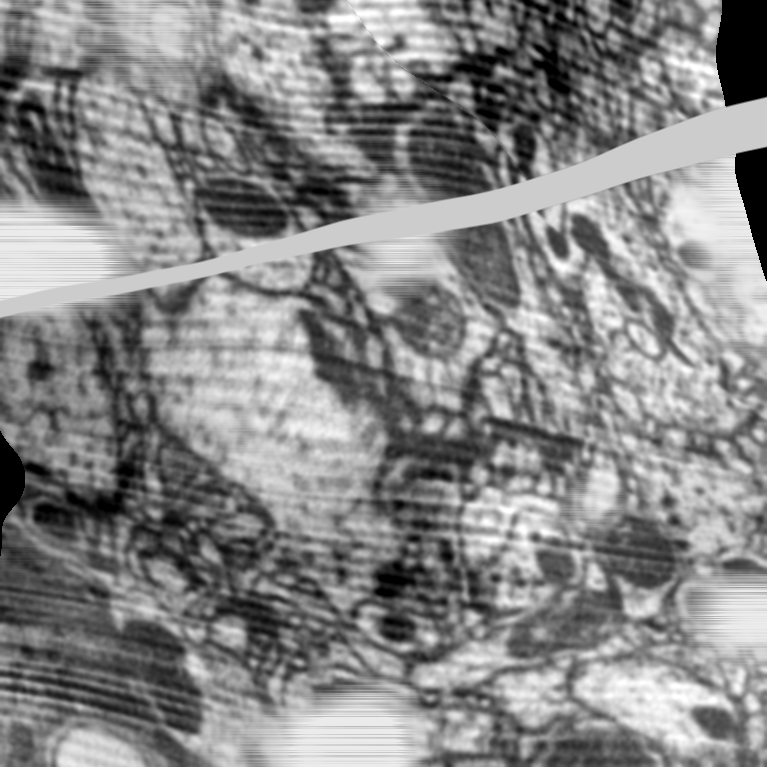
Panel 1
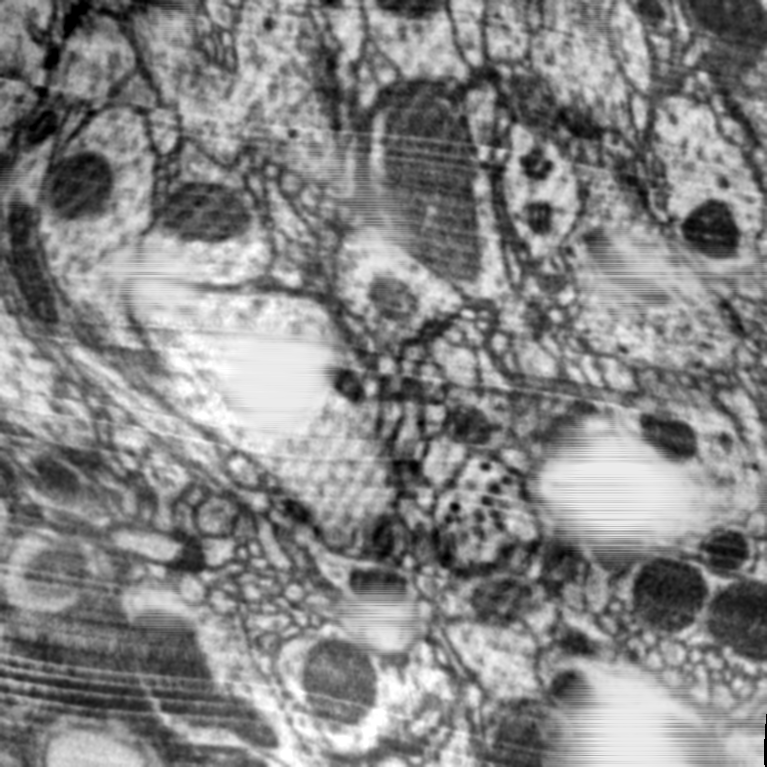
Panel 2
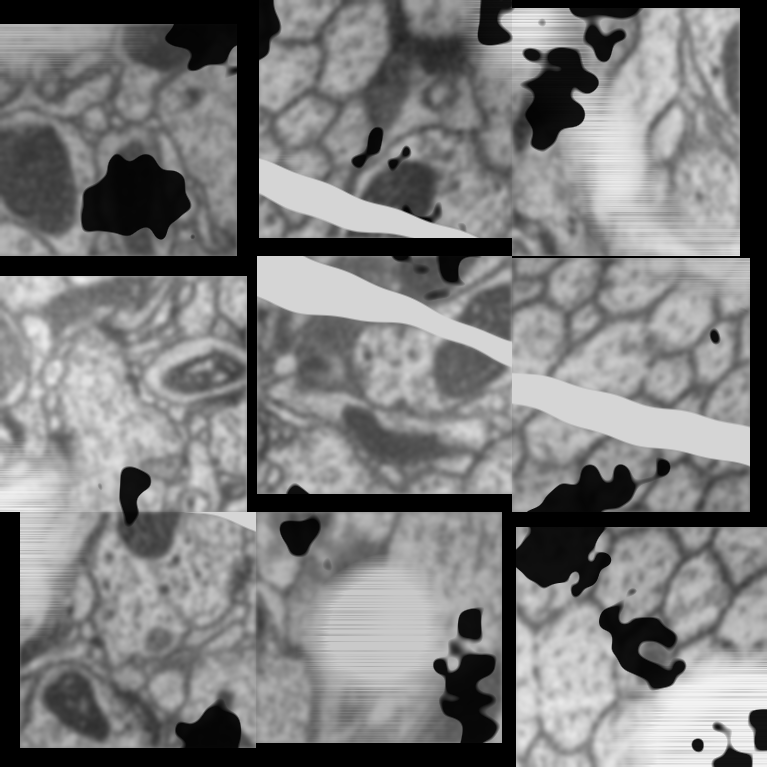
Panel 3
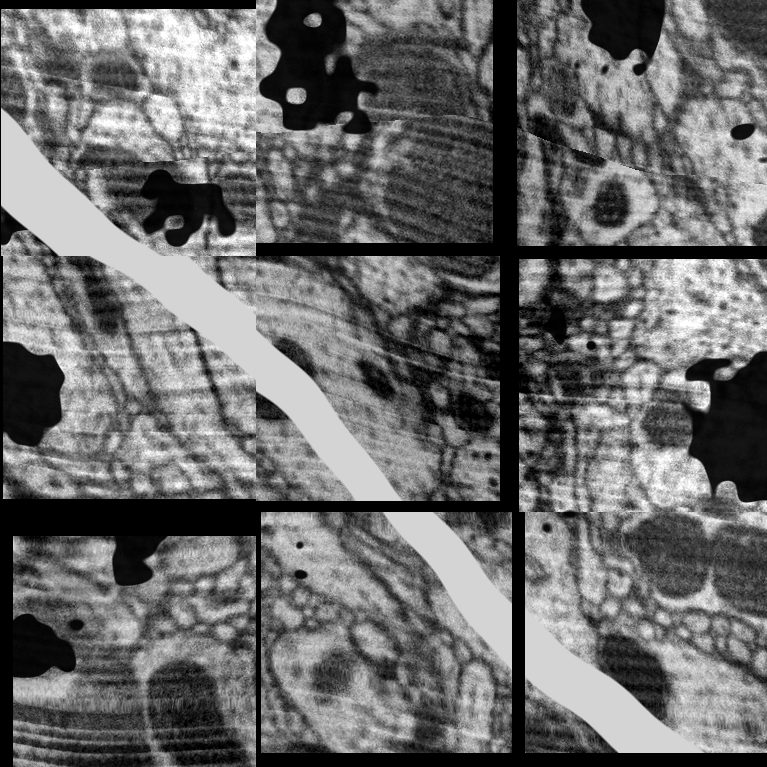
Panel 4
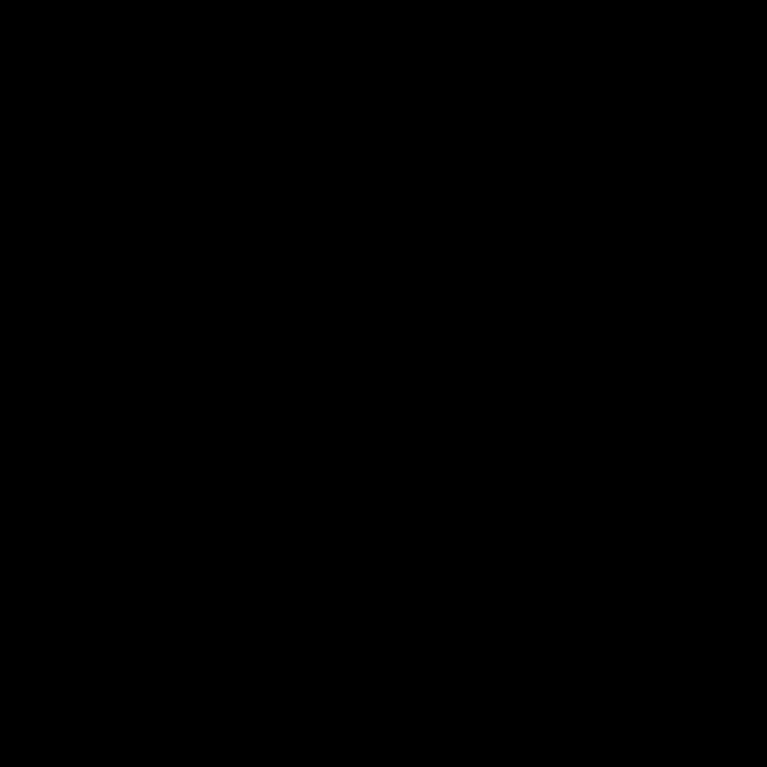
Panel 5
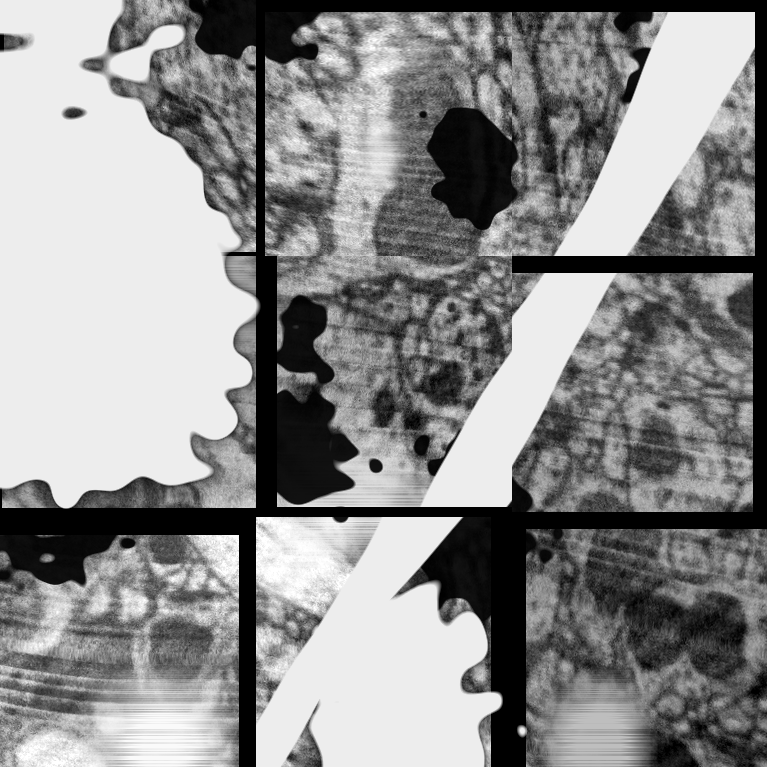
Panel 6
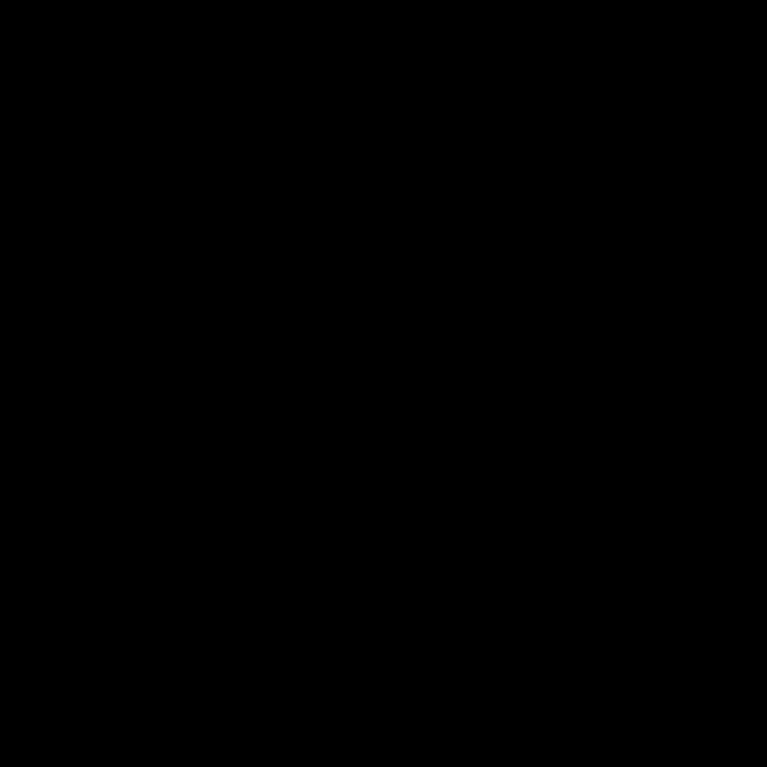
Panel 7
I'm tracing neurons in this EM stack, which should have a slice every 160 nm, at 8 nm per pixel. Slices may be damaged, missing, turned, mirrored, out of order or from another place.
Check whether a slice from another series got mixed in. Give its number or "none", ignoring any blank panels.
3

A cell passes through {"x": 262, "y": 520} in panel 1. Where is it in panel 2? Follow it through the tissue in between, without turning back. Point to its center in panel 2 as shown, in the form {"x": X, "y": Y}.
{"x": 215, "y": 516}

